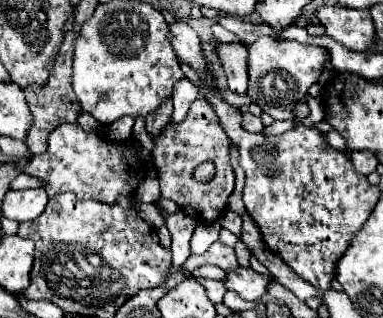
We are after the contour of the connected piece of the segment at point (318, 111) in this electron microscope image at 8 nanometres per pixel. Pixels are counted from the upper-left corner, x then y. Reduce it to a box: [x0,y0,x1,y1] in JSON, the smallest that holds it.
[303,97,325,125]

